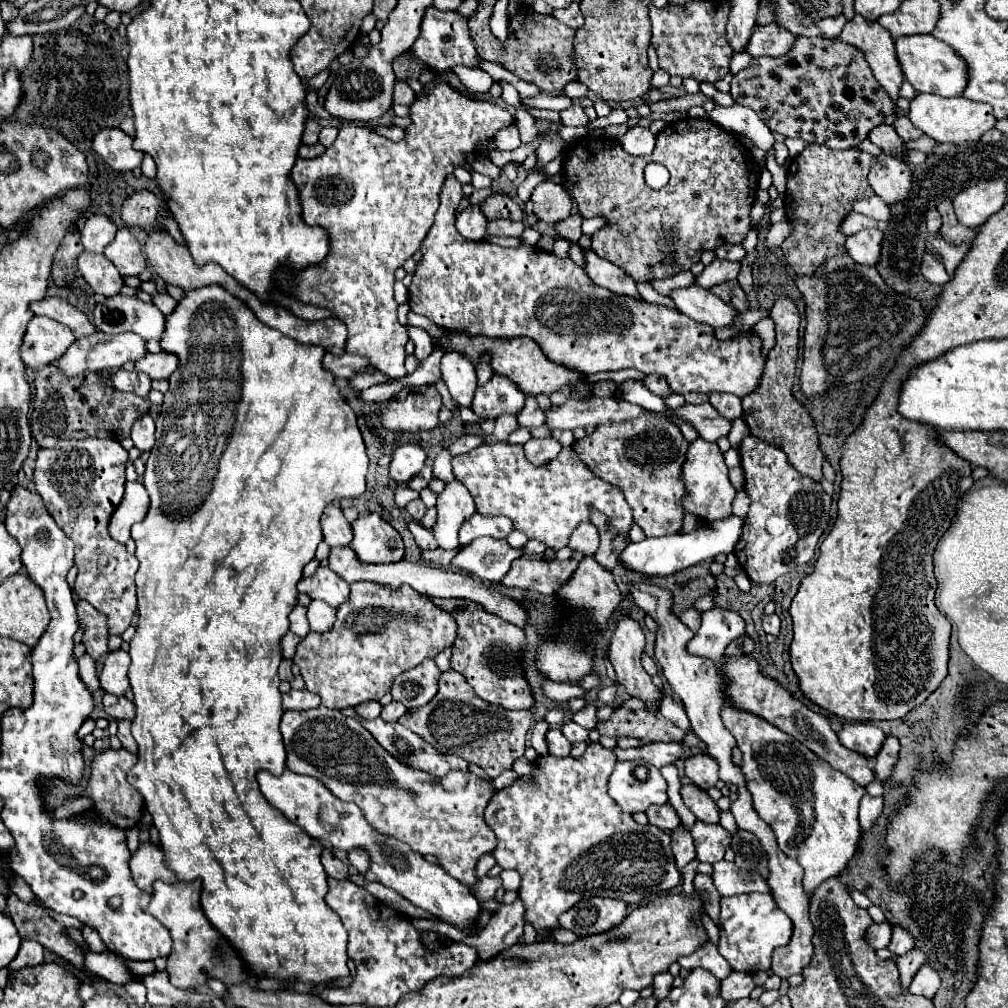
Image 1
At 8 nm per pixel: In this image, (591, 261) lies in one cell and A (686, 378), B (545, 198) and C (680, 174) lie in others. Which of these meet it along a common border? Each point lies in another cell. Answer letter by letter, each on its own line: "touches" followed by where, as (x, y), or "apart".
A: touches (605, 287)
B: apart
C: touches (613, 263)

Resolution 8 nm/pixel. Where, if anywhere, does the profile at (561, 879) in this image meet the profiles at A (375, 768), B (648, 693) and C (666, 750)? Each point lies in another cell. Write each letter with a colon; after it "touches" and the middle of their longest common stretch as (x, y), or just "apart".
A: touches (488, 825)
B: apart
C: touches (615, 755)

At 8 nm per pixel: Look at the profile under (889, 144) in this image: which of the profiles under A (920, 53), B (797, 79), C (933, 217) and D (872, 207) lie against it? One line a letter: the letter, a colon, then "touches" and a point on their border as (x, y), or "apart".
A: apart
B: touches (874, 128)
C: apart
D: apart

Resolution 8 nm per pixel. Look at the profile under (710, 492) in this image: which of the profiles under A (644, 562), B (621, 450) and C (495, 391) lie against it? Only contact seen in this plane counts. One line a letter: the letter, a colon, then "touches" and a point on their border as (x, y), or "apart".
A: touches (717, 520)
B: touches (683, 480)
C: apart

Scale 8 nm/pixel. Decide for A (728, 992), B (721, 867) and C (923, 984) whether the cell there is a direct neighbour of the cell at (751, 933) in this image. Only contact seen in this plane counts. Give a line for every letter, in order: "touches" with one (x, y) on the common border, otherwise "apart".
A: touches (743, 972)
B: touches (746, 893)
C: apart

